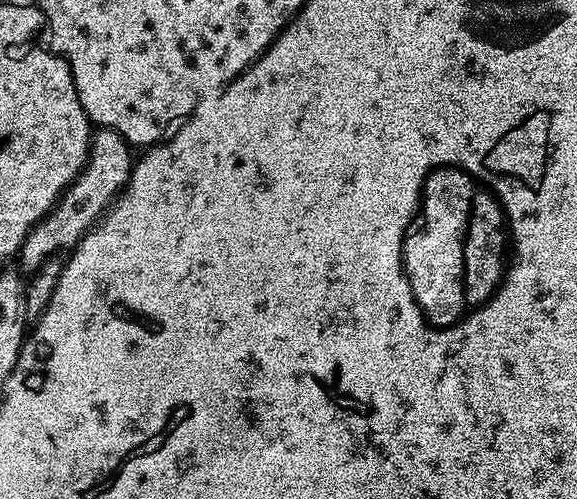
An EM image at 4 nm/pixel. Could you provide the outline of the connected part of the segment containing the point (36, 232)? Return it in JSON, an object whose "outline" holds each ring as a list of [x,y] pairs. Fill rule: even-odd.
{"outline":[[[97,128],[93,132],[92,145],[88,149],[88,158],[82,171],[65,187],[60,198],[56,200],[56,206],[26,235],[18,254],[21,265],[19,268],[25,274],[34,274],[42,263],[46,263],[48,257],[75,249],[84,234],[94,228],[107,213],[108,206],[123,193],[125,185],[132,177],[133,164],[133,146],[129,145],[122,135],[118,135],[118,131]]]}

